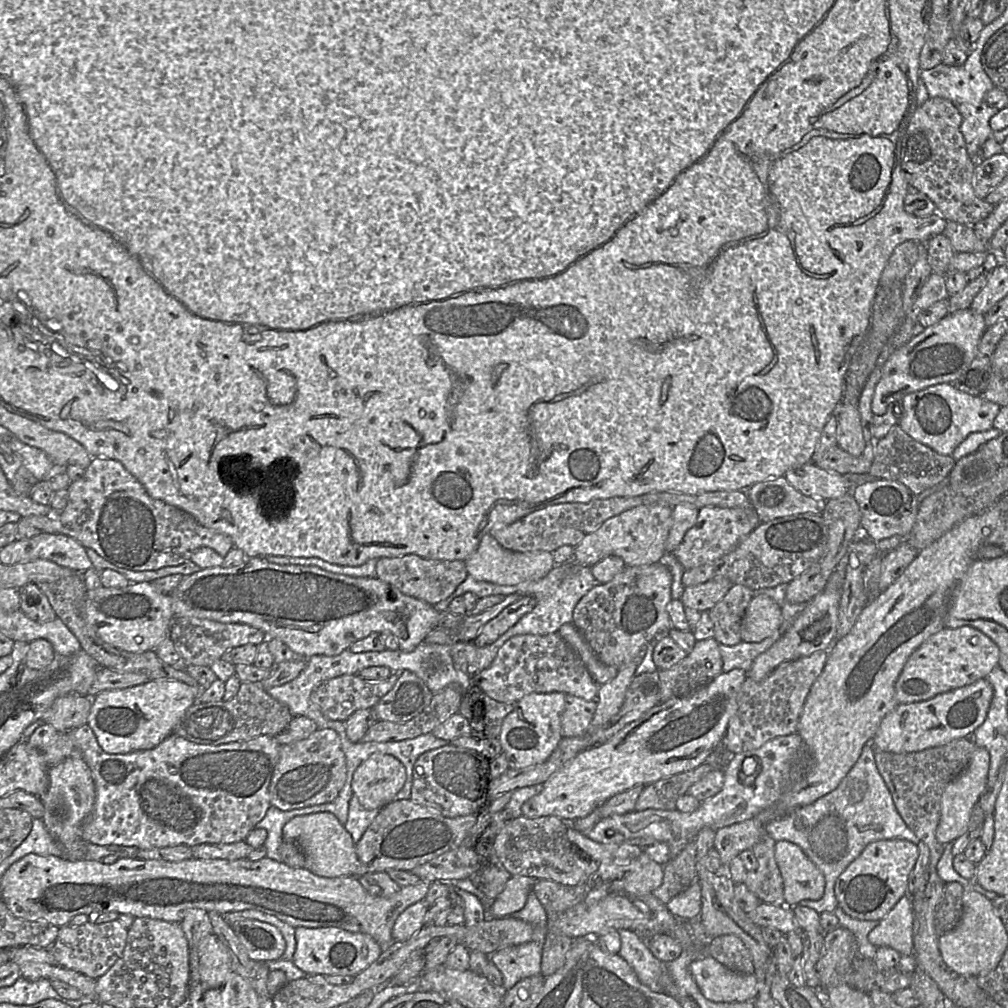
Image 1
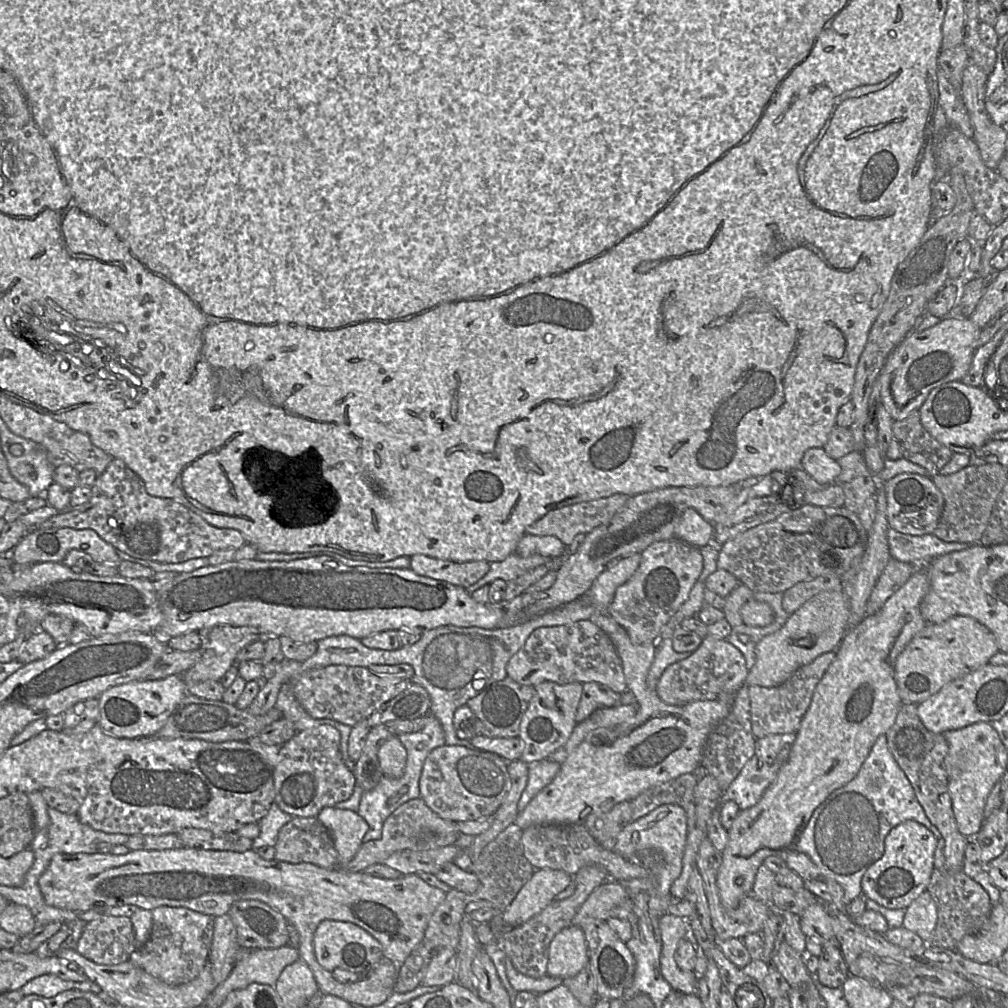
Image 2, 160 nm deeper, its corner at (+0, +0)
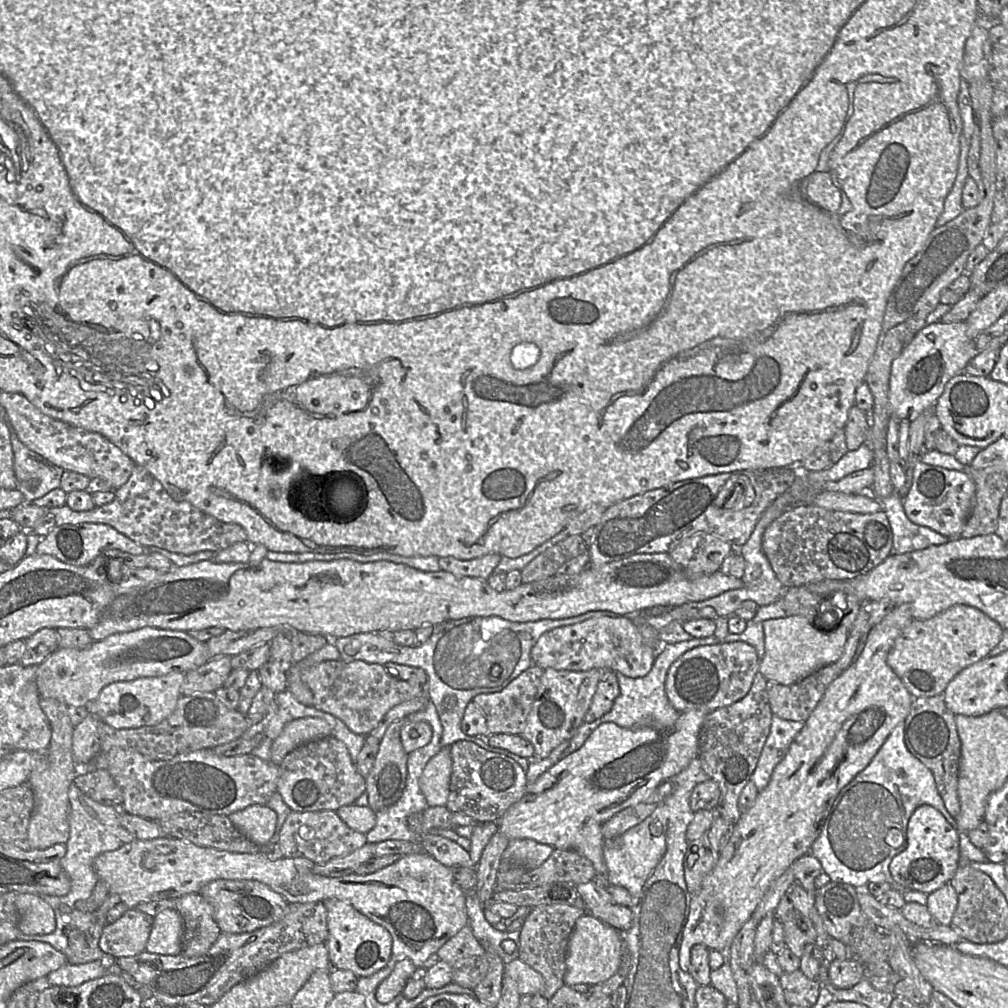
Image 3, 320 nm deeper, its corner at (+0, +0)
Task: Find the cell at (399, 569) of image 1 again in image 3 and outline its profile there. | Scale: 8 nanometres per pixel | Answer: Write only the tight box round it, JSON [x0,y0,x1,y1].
[439,553,502,579]

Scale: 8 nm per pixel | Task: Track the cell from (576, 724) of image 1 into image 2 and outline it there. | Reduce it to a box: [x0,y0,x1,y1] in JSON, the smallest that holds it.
[575,682,619,723]

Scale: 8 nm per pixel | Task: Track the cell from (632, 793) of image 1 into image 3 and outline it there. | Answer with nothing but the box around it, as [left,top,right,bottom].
[518,904,586,1000]

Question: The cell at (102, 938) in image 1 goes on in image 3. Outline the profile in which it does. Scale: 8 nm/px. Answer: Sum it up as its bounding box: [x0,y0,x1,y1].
[99,909,153,958]

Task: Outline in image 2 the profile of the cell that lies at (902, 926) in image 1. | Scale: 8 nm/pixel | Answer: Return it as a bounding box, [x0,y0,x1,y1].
[902,891,937,943]

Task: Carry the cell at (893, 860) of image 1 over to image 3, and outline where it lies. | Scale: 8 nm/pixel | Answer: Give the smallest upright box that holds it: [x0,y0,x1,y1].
[889,804,961,895]

